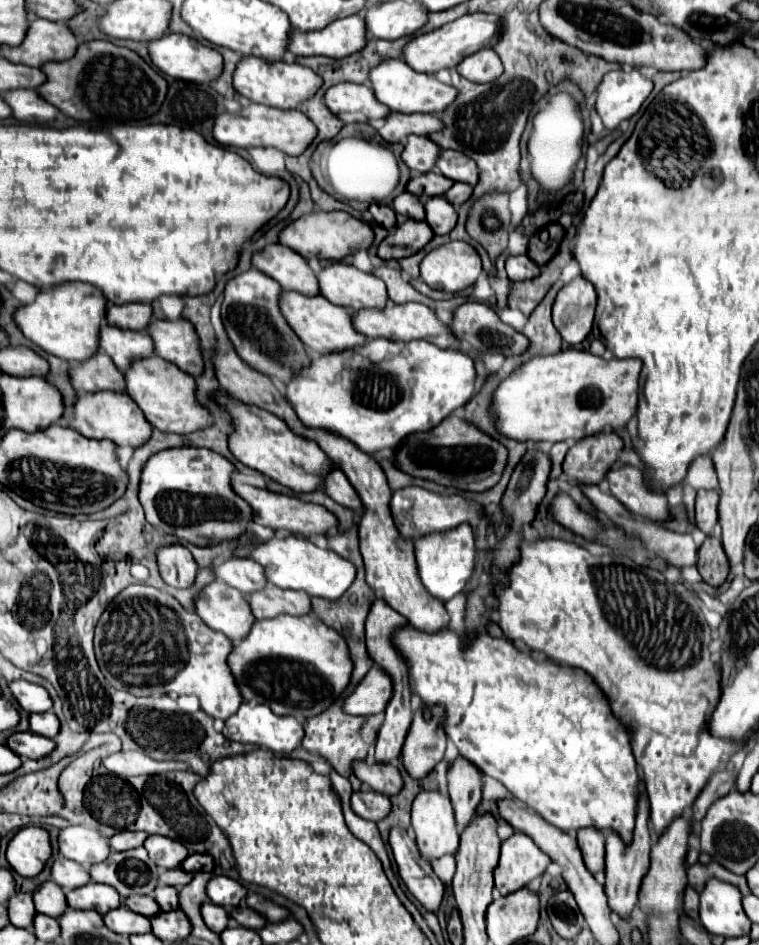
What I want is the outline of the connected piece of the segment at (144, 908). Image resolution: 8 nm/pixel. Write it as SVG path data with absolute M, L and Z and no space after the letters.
M128 896L128 898L122 900L122 904L126 908L130 908L132 912L138 912L138 914L148 916L148 918L154 916L160 910L158 904L156 904L156 900L152 896Z

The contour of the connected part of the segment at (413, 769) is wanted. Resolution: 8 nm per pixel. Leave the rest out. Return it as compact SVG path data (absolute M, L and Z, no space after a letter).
M420 710L414 714L408 736L402 746L402 764L410 778L420 780L444 758L446 736L438 720L424 720Z

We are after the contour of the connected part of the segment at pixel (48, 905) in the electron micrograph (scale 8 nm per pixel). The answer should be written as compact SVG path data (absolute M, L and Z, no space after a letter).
M44 882L34 894L34 906L36 906L36 912L40 914L46 914L46 916L52 916L52 918L60 918L60 912L64 912L64 908L68 906L66 904L66 896L64 892L58 888L56 882Z

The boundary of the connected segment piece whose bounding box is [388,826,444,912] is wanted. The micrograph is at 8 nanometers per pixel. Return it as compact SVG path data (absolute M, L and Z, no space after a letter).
M402 826L390 828L390 838L394 860L398 864L398 874L402 876L406 888L416 900L420 900L428 910L436 910L444 898L444 884L434 874L428 860L422 858L414 838Z

